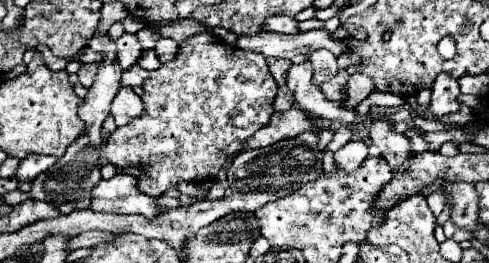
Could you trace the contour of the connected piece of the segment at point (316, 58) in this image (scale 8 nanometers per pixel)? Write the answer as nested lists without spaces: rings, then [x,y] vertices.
[[[318,49],[314,53],[310,53],[308,57],[312,61],[312,67],[314,67],[314,85],[322,85],[326,81],[330,81],[336,71],[338,71],[338,65],[336,65],[336,57],[326,51],[326,49]]]

